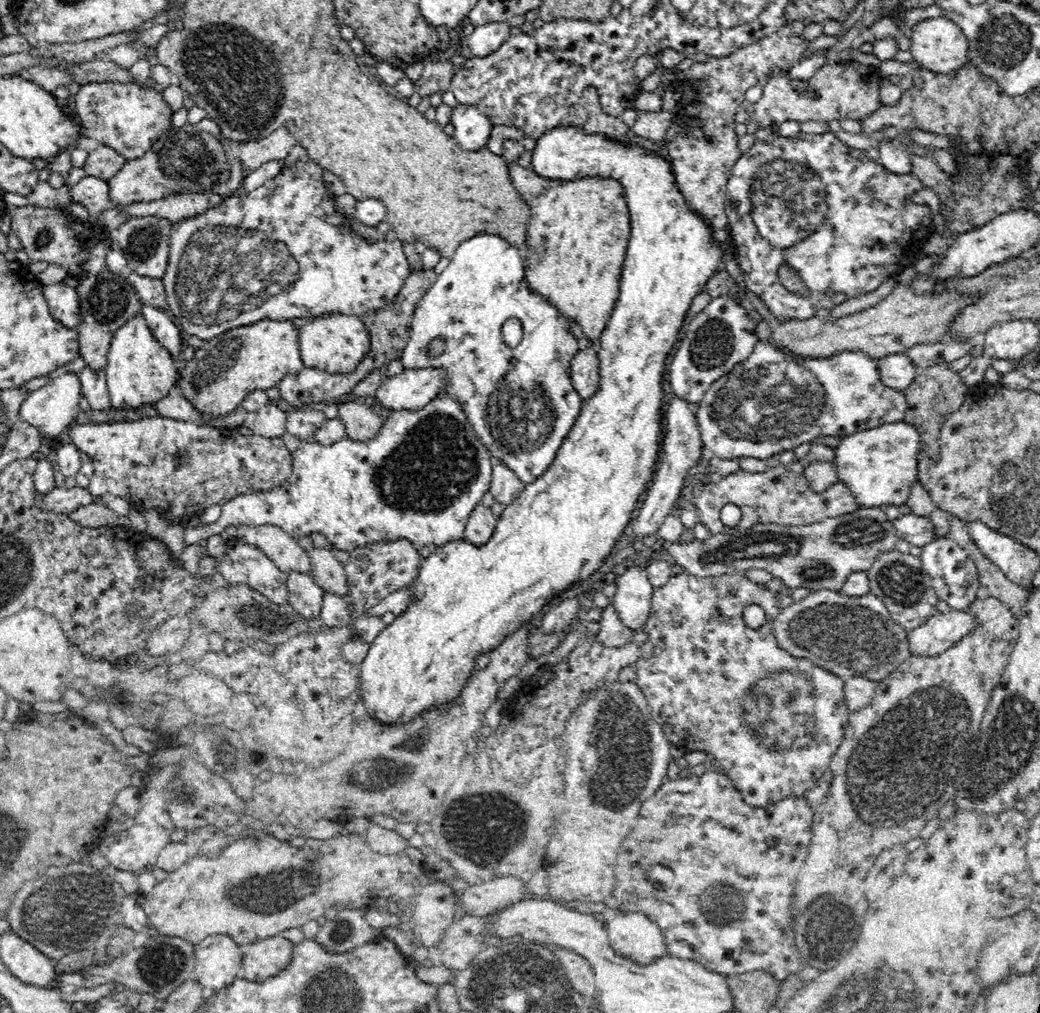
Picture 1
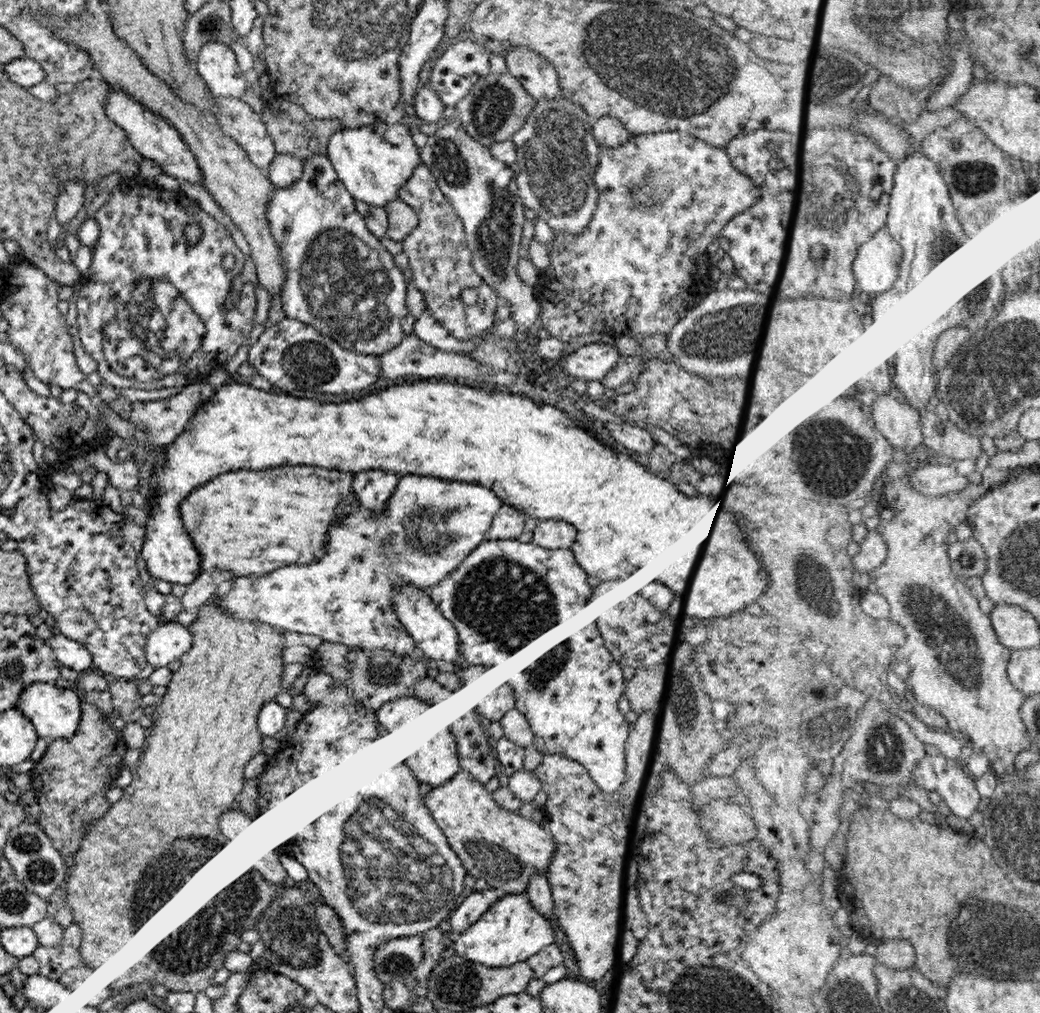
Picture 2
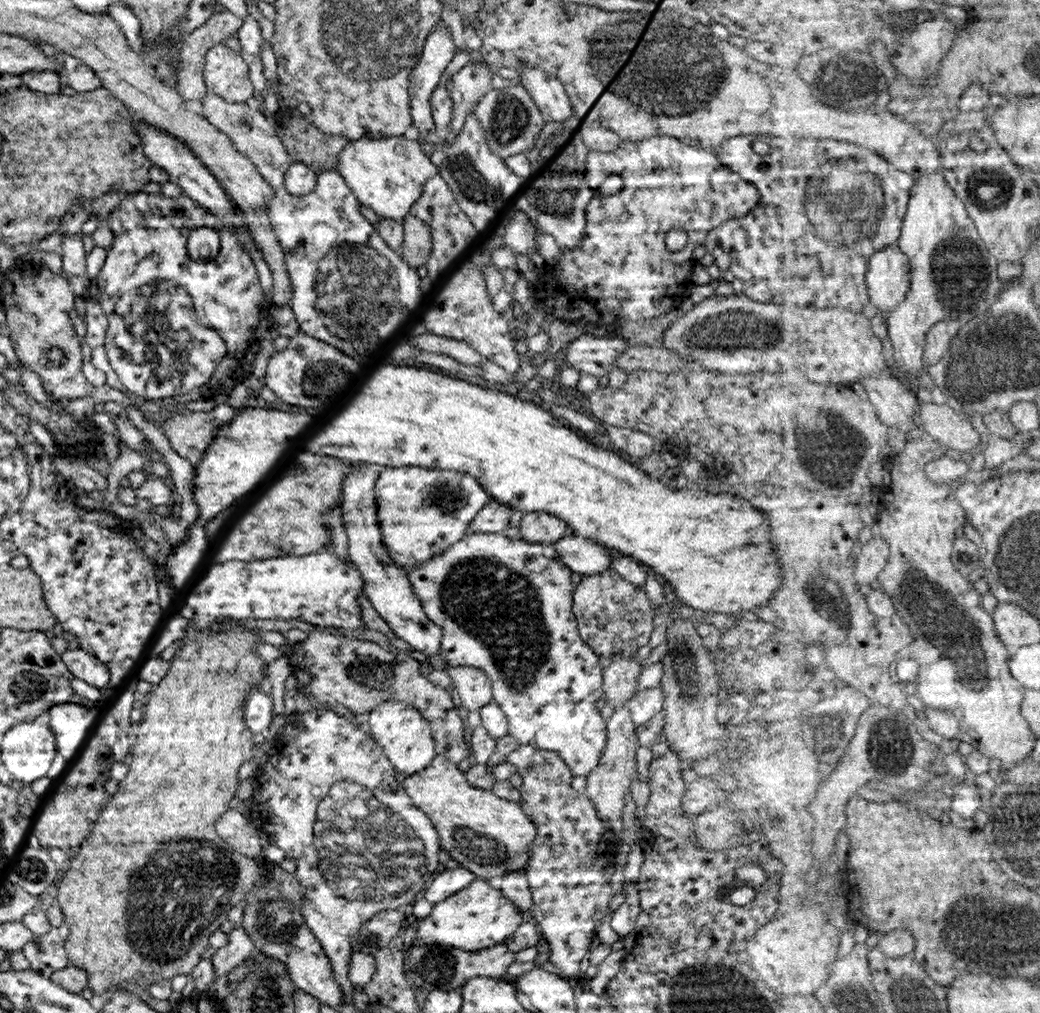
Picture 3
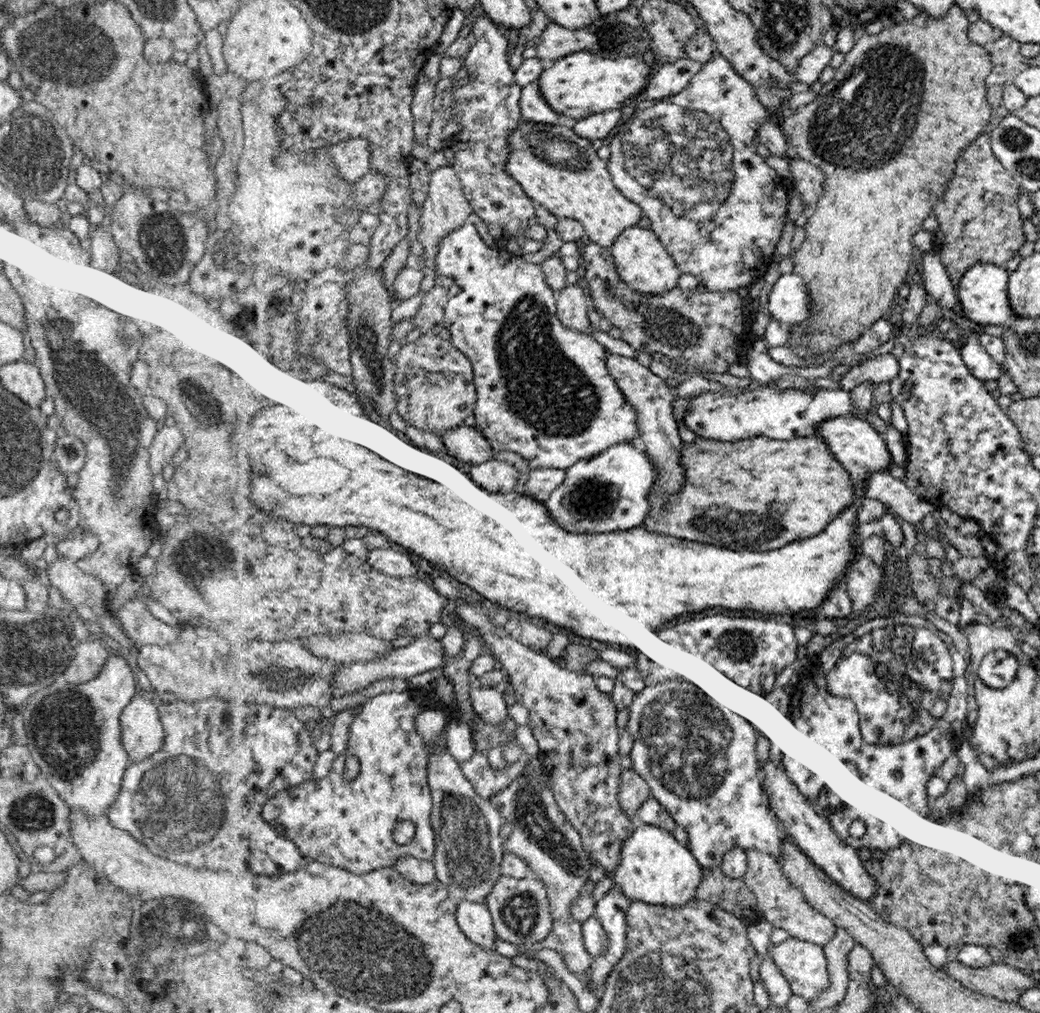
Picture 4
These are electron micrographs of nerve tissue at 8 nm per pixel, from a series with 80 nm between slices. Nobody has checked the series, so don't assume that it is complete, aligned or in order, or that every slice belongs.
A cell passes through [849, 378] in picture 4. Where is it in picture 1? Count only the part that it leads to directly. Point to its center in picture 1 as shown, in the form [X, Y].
[470, 127]

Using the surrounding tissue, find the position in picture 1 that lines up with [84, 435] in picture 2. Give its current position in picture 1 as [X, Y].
[705, 107]

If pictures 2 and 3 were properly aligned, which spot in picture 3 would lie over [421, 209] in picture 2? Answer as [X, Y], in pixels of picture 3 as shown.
[440, 227]

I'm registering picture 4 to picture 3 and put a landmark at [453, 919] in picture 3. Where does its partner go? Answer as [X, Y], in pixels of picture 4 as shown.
[597, 88]

